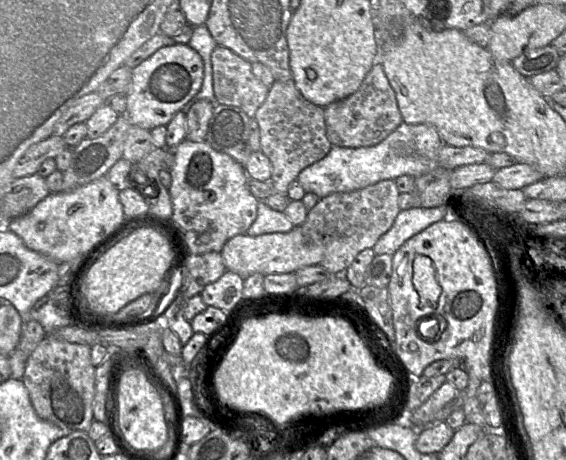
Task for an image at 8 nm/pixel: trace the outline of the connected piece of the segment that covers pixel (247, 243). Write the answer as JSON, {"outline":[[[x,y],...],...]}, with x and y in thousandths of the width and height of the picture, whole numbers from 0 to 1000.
{"outline":[[[530,489],[505,507],[473,507],[449,515],[436,509],[417,511],[396,530],[390,554],[399,587],[433,607],[449,593],[466,600],[521,593],[534,580],[562,576],[572,557],[572,535],[558,504]]]}

